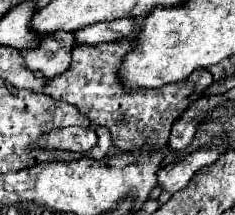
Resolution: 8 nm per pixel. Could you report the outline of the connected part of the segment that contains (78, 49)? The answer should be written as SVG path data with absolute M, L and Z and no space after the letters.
M119 40L111 44L77 44L71 52L71 66L55 76L47 78L45 94L55 100L73 104L81 114L91 120L91 126L107 126L113 134L113 144L127 152L141 152L145 146L151 150L163 148L169 140L173 122L213 84L213 76L207 70L193 72L189 80L181 84L165 84L161 88L125 88L121 84L121 62L135 48L135 40Z

